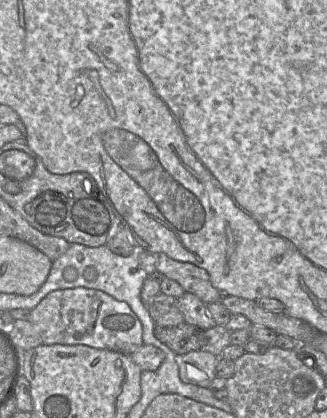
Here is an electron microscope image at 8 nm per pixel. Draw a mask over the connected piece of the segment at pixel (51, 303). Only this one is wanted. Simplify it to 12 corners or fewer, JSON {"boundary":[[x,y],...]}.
{"boundary":[[101,290],[52,291],[28,320],[46,345],[132,354],[130,306]]}

